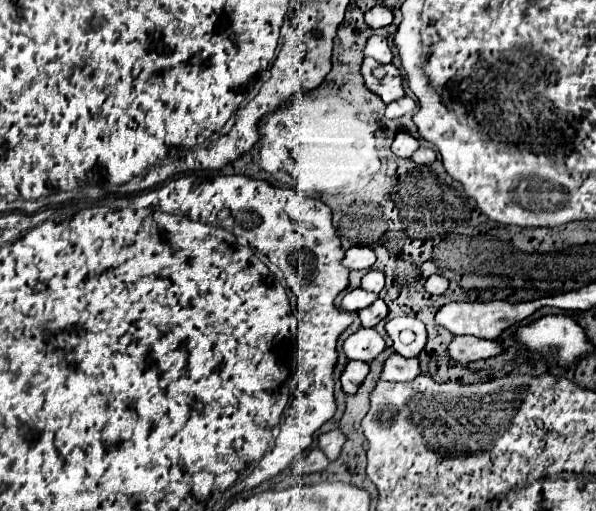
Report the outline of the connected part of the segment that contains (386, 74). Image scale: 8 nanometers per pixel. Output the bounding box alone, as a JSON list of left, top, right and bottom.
[361,58,405,104]

